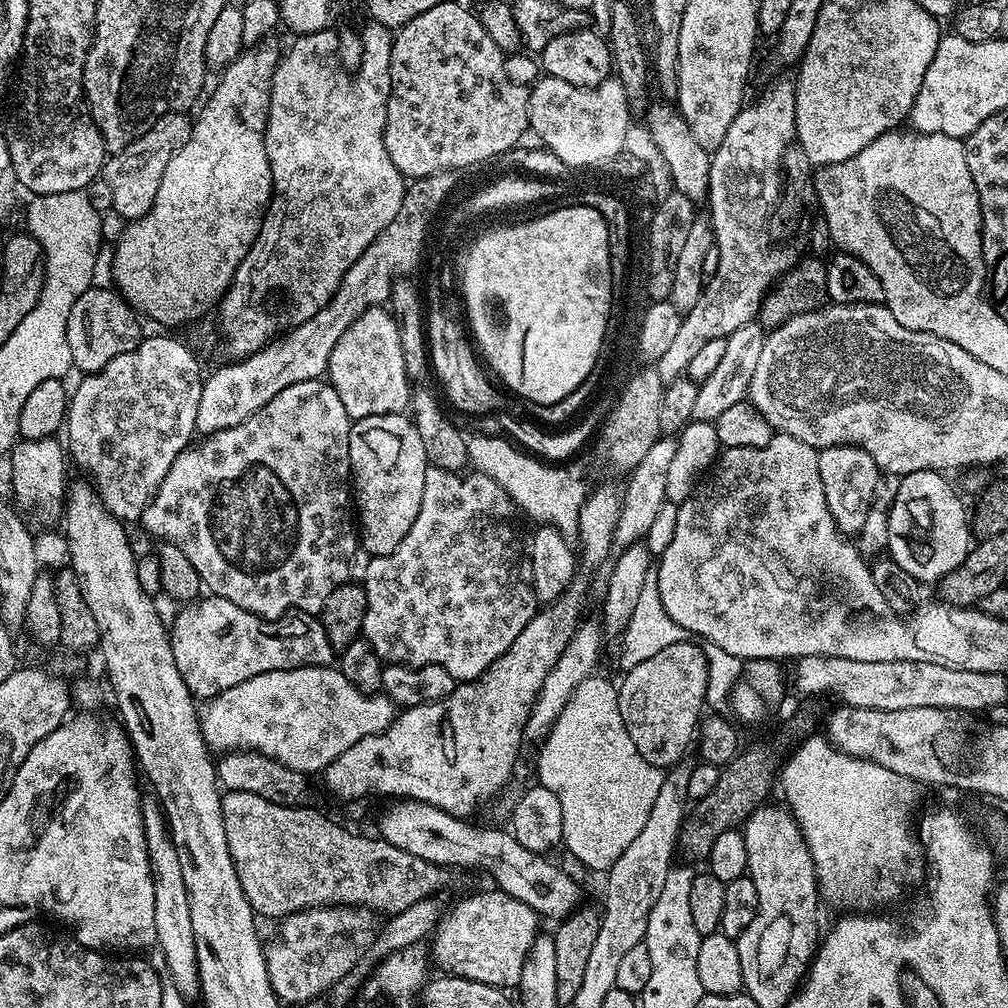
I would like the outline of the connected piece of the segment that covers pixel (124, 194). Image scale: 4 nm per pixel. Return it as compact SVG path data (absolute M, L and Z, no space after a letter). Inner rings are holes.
M167 112L142 138L130 142L126 150L111 153L107 157L102 173L102 180L108 183L108 192L112 195L112 208L124 219L131 222L142 218L154 206L154 198L158 186L162 182L162 174L166 174L166 166L170 166L170 158L190 138L193 121L183 112Z

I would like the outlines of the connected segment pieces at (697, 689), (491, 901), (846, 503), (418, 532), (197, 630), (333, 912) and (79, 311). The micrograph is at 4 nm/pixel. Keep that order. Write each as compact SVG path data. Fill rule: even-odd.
M691 639L678 642L676 645L667 646L654 657L638 666L627 669L623 673L624 681L619 681L618 689L620 697L618 706L621 708L622 720L626 729L630 732L631 741L637 746L638 752L646 762L650 762L655 768L669 769L673 765L681 763L685 759L684 751L688 743L693 743L698 732L698 725L702 719L702 713L706 708L706 682L708 681L709 657L699 648L699 643Z
M499 890L482 892L478 896L472 896L461 902L452 913L441 919L434 935L430 940L430 956L445 973L454 976L464 976L474 982L482 982L486 986L494 986L505 990L517 987L522 978L522 968L530 950L534 946L536 937L541 935L542 920L530 906L512 898L510 894Z
M855 444L822 448L819 454L818 470L822 474L822 490L826 490L826 506L830 506L830 514L845 536L859 537L862 525L866 522L866 514L874 506L875 500L872 499L882 479L881 470L868 451Z
M431 466L426 470L422 502L418 510L418 518L414 518L414 526L410 526L406 538L398 542L398 550L385 556L371 557L363 582L366 590L366 618L362 636L370 642L370 646L374 646L381 661L388 664L409 664L411 668L427 664L442 666L442 670L446 670L446 674L453 676L457 682L467 682L481 679L484 671L499 656L506 654L514 638L518 638L518 634L526 630L526 622L530 622L530 618L534 618L538 611L538 601L532 581L532 561L526 555L525 545L523 543L520 545L520 540L516 537L516 528L512 525L512 512L514 513L514 505L510 494L506 494L506 490L502 490L502 486L494 482L494 478L486 478L486 474L475 470L451 472Z
M211 594L181 608L184 609L177 614L176 621L170 624L174 662L178 662L178 674L182 674L182 682L186 682L197 701L211 702L216 696L230 690L230 686L238 686L238 682L246 682L258 674L295 668L323 668L333 663L332 643L330 638L326 638L326 630L315 615L293 611L278 620L266 620L242 610L242 606L234 606L234 602L226 598Z
M325 906L323 908L308 908L304 912L296 912L285 916L279 921L280 933L272 945L267 945L264 957L268 963L270 986L274 986L274 994L281 1005L297 1004L303 1006L311 1000L319 1000L325 994L331 993L336 985L346 976L357 971L356 963L371 949L378 939L377 917L367 908L349 908L347 906Z
M93 286L86 289L82 298L78 298L78 302L74 302L74 307L70 309L70 322L66 322L66 342L70 342L72 363L77 369L81 368L81 373L84 374L100 372L110 361L118 358L118 354L126 354L130 350L134 350L140 345L142 339L139 324L141 321L132 305L127 304L119 292L111 287L108 288Z

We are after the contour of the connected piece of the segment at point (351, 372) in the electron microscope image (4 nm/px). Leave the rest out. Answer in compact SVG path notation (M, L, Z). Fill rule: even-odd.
M387 307L367 308L349 326L346 334L338 338L338 346L334 346L334 354L330 354L326 379L334 386L338 398L342 398L342 406L346 406L346 414L351 421L378 414L403 413L409 407L414 388L406 374L406 362L402 358L402 342L396 318Z

